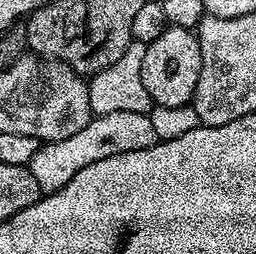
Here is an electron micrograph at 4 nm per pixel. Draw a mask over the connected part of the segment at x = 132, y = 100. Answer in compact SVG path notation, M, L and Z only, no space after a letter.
M132 42L127 48L127 52L123 52L123 56L119 56L119 60L115 60L115 64L111 64L88 79L91 108L94 115L106 114L107 112L139 112L140 114L148 114L151 124L155 128L157 139L162 142L175 140L175 136L184 136L184 134L191 132L196 126L200 126L201 121L191 104L180 106L179 108L154 106L151 96L147 92L147 87L143 84L145 47L146 43Z

